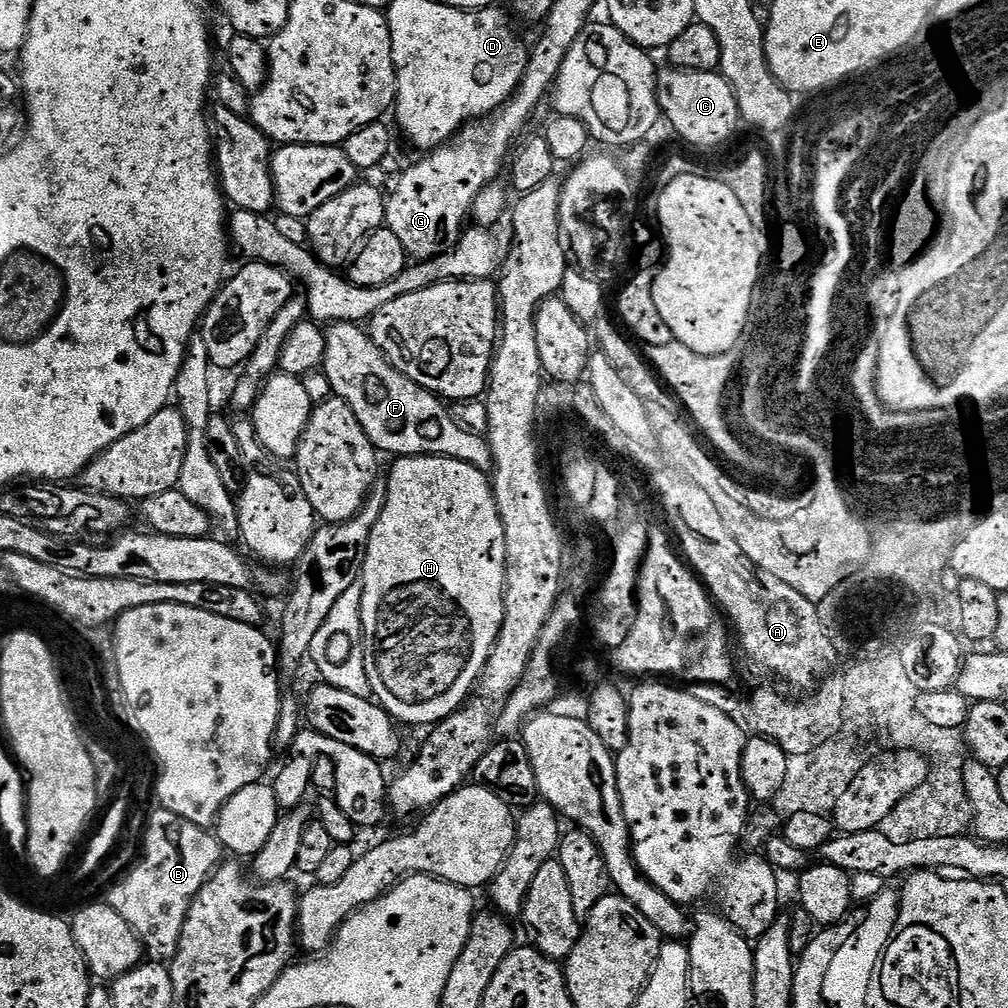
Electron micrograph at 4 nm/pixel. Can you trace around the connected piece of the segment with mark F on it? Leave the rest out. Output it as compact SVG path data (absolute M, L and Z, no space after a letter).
M333 324L327 329L322 371L333 393L354 410L354 418L366 430L366 438L370 438L377 453L389 452L392 458L445 456L487 473L494 468L494 454L487 439L463 428L441 397L396 369L360 324Z

